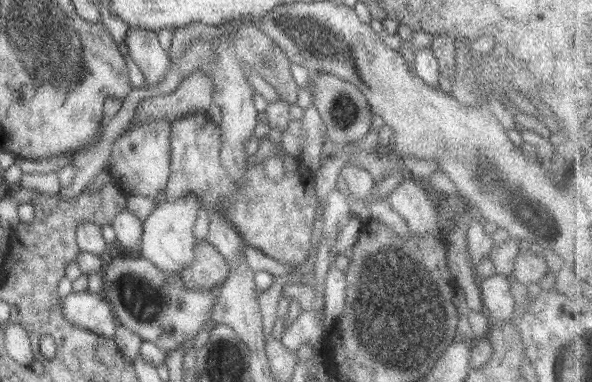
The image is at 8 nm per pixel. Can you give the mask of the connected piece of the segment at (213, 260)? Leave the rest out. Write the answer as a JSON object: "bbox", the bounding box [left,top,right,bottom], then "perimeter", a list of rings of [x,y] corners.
{"bbox":[179,240,229,291],"perimeter":[[[204,240],[196,241],[193,261],[182,270],[179,271],[179,279],[183,287],[193,291],[209,291],[219,287],[229,275],[225,259]]]}

